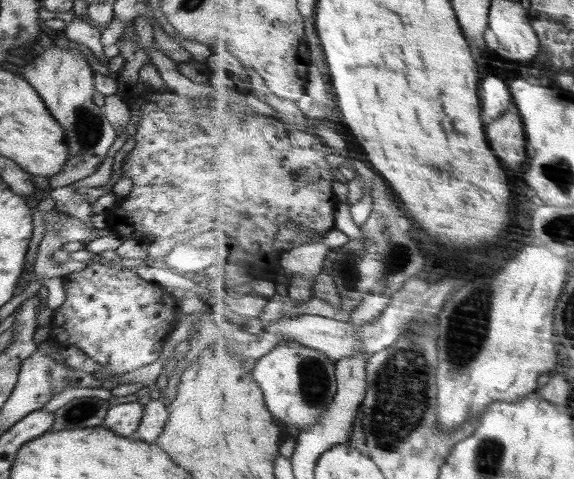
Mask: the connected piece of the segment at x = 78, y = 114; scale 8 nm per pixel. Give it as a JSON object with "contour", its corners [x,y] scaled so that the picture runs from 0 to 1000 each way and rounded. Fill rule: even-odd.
{"contour":[[[92,94],[75,102],[57,127],[37,142],[40,163],[51,171],[75,207],[89,242],[113,273],[120,330],[113,351],[85,370],[85,392],[103,395],[145,378],[166,363],[183,332],[202,286],[197,263],[183,248],[178,228],[162,213],[166,196],[162,159],[166,148],[138,98],[106,102]]]}

